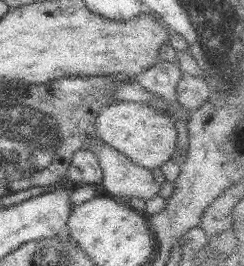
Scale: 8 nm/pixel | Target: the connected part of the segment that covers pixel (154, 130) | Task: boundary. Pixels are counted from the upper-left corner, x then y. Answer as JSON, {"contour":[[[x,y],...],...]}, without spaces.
{"contour":[[[120,102],[101,108],[94,120],[94,130],[99,140],[126,156],[133,164],[152,171],[171,160],[176,148],[173,118],[162,114],[145,103]]]}

